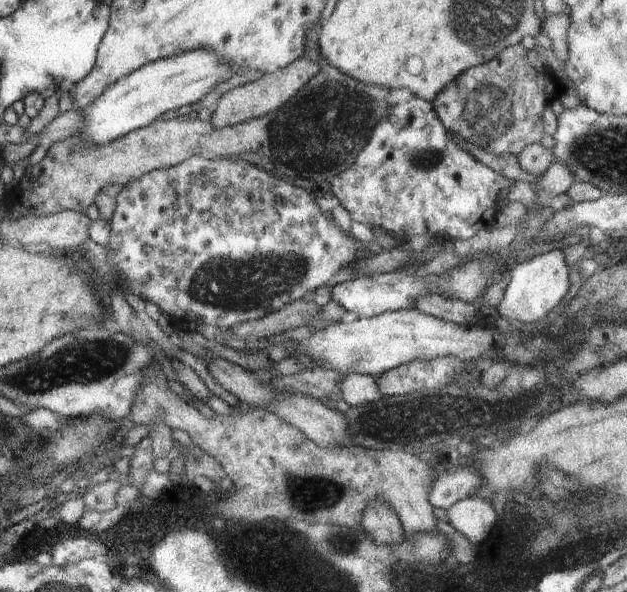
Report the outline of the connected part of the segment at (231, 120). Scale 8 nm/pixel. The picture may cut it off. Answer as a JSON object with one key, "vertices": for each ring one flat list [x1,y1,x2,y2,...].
{"vertices":[[304,55,283,69,279,68,278,71,265,74,261,79,231,89,228,93,223,94,217,102,217,109,214,109,212,114,211,125,215,129,223,129,273,113,295,97,317,73,319,73,319,64]]}

